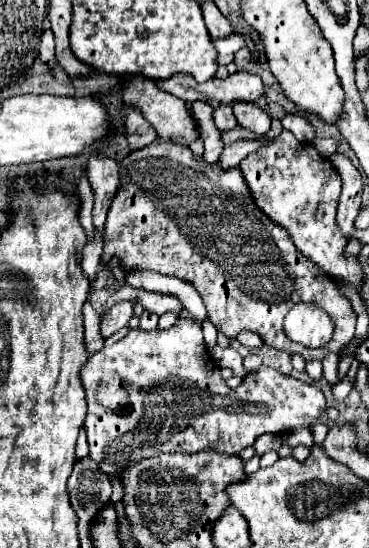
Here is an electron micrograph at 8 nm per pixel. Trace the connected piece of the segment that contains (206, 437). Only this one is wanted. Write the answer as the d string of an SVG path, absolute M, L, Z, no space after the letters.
M186 316L168 330L144 332L140 328L130 330L120 342L104 346L82 368L82 384L86 388L88 414L84 428L90 440L90 458L96 460L102 470L114 476L116 470L136 464L140 458L156 456L156 452L200 452L214 448L218 452L240 452L254 444L264 432L282 434L298 426L314 426L314 422L326 410L326 398L320 390L308 382L300 382L292 376L280 374L262 366L248 374L238 388L228 388L222 376L216 372L216 362L202 346L202 326Z

